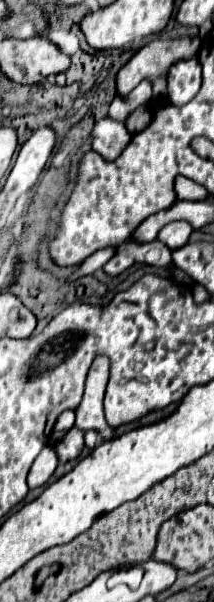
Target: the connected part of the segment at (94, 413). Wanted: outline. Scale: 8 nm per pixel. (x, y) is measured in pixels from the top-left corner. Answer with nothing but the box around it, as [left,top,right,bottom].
[75,363,107,441]

